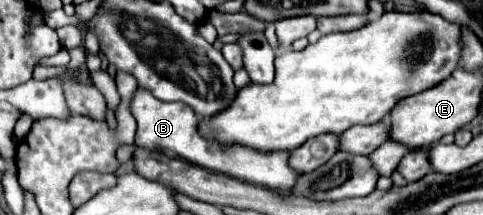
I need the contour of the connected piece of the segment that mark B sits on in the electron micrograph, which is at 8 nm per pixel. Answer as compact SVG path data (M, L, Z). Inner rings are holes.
M137 89L133 93L131 105L129 105L131 115L137 121L137 135L135 135L135 145L141 149L149 151L173 151L173 155L199 165L209 171L225 173L229 177L267 187L279 193L291 193L297 179L301 177L299 171L289 167L289 155L291 151L257 151L245 145L223 145L213 139L205 139L199 133L199 123L201 117L185 103L161 103L157 97L153 97L151 91L147 89Z

